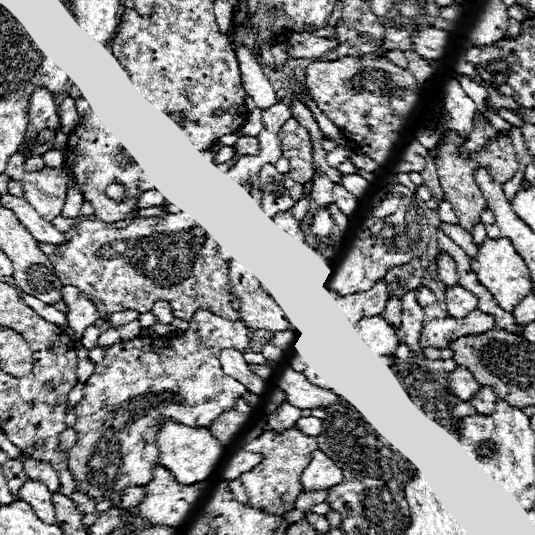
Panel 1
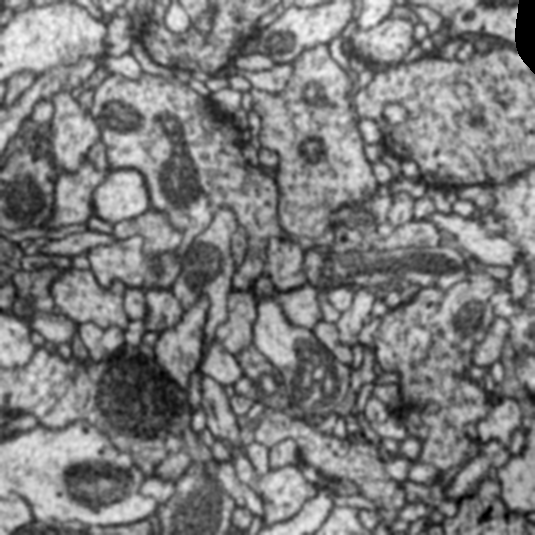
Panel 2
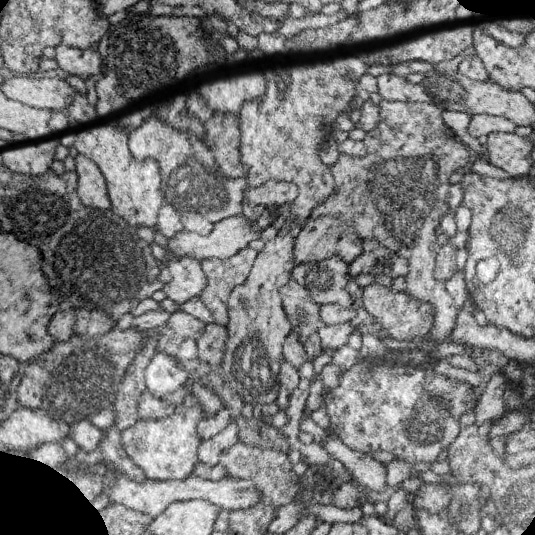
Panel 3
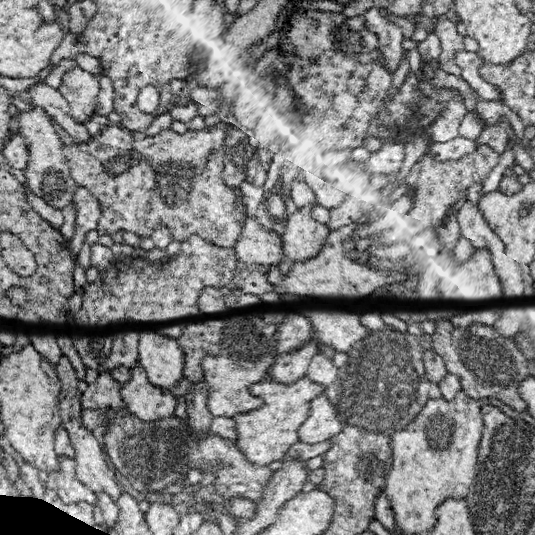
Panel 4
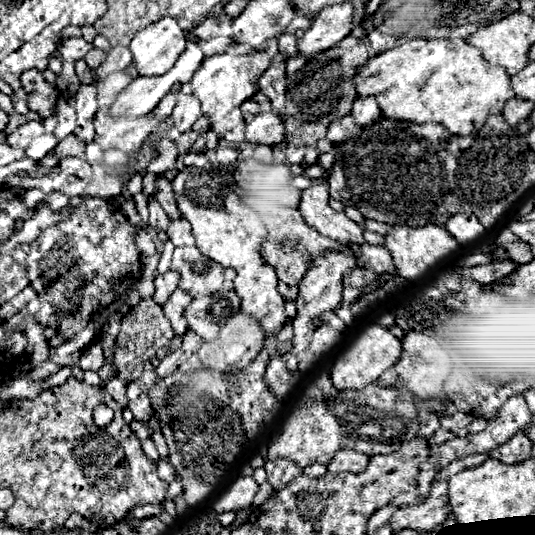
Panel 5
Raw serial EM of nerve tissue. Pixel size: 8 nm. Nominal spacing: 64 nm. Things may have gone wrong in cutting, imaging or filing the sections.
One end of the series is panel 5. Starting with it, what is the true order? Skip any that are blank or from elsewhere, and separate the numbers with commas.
5, 3, 1, 4, 2

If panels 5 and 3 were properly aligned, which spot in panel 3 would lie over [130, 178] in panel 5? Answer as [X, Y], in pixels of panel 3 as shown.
[301, 435]

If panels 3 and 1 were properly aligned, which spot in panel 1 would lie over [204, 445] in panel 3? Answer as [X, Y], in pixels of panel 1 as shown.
[474, 236]

